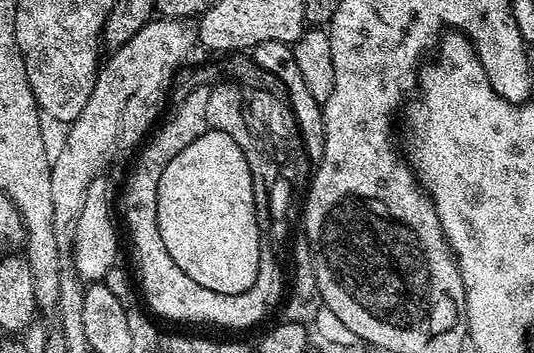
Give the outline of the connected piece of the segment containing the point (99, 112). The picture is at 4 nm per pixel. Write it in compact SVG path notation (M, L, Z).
M159 16L144 27L140 27L140 31L136 31L136 35L128 39L128 43L113 50L107 61L105 58L104 64L99 68L96 83L92 87L92 95L88 95L88 103L84 103L84 111L80 111L80 115L69 126L70 134L66 137L66 146L59 151L58 157L56 153L50 167L54 208L52 223L56 231L59 253L66 255L74 248L76 223L80 219L80 211L84 211L84 199L88 195L88 187L92 187L94 180L107 172L105 169L125 149L132 148L134 144L137 146L147 136L146 128L157 119L162 104L168 101L175 74L183 68L182 60L193 51L194 45L196 49L198 44L198 27L193 20Z

